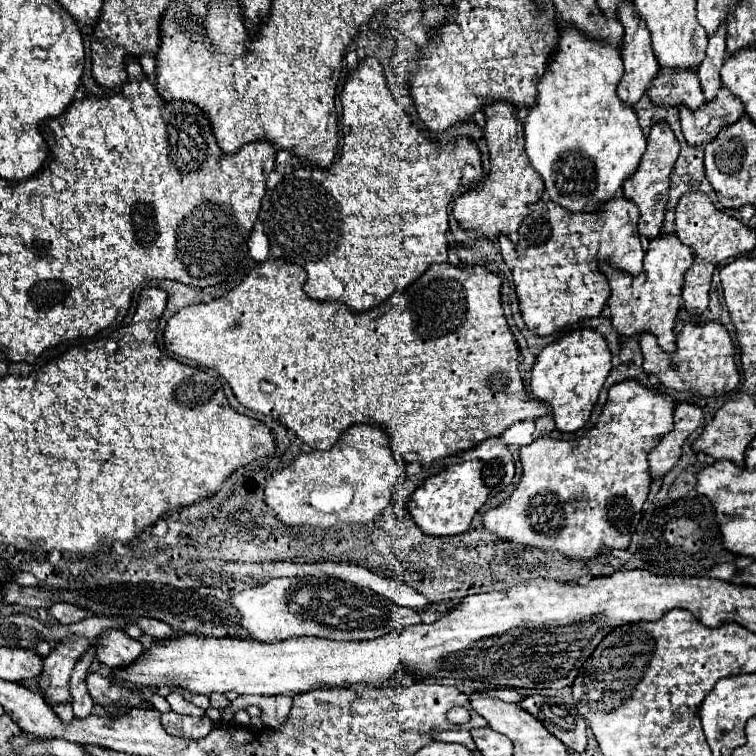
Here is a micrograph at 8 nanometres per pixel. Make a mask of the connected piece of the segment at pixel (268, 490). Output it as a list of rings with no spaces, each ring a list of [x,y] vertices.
[[[354,424],[346,428],[344,434],[340,434],[338,442],[330,450],[300,452],[298,456],[294,456],[292,464],[288,464],[278,472],[272,472],[272,476],[266,478],[264,500],[286,526],[310,524],[326,530],[344,522],[368,524],[376,520],[382,514],[382,510],[390,504],[394,488],[404,476],[406,476],[404,462],[394,456],[388,434],[382,432],[382,428],[376,424]]]

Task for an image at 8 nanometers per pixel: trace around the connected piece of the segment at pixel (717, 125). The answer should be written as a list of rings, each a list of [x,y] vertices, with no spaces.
[[[720,88],[718,96],[710,102],[704,102],[696,112],[688,106],[680,106],[682,134],[690,146],[700,146],[716,138],[718,130],[736,122],[744,114],[742,102],[728,90]]]

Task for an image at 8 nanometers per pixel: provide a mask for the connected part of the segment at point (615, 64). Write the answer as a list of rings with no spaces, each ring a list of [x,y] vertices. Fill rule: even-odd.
[[[558,22],[558,30],[560,30],[560,38],[558,38],[558,44],[556,44],[556,50],[546,66],[546,74],[540,78],[538,82],[538,94],[536,94],[536,102],[534,106],[528,108],[528,114],[526,114],[526,122],[524,122],[524,140],[526,140],[526,154],[534,166],[534,170],[544,178],[544,184],[546,184],[546,192],[548,192],[548,198],[560,206],[564,206],[566,210],[572,210],[572,212],[594,212],[598,210],[598,206],[602,206],[604,202],[608,202],[610,198],[618,196],[620,194],[620,188],[622,188],[622,182],[626,178],[630,178],[630,174],[634,174],[634,170],[638,168],[640,164],[640,158],[646,150],[646,134],[642,132],[640,124],[638,124],[638,116],[634,112],[634,108],[630,108],[628,104],[624,104],[618,94],[616,94],[616,86],[624,74],[624,66],[622,66],[622,56],[618,52],[616,46],[608,44],[608,42],[602,42],[602,40],[596,40],[596,38],[590,38],[590,36],[584,36],[580,34],[580,30],[576,30],[574,26],[566,24],[566,22]]]

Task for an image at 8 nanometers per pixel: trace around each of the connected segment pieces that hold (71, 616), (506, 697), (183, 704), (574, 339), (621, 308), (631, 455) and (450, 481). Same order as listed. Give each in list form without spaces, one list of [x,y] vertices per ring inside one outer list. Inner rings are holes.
[[[54,604],[50,610],[48,610],[56,622],[60,624],[74,624],[86,616],[92,616],[90,610],[84,610],[84,608],[78,608],[78,606],[72,606],[72,604]]]
[[[500,688],[492,690],[492,697],[508,703],[519,703],[524,698],[524,694],[520,694],[514,688]]]
[[[172,692],[170,696],[168,696],[168,702],[172,704],[172,710],[174,712],[178,712],[178,714],[190,714],[190,716],[204,716],[204,710],[202,708],[198,708],[198,706],[194,706],[192,702],[188,702],[182,694],[176,694],[176,692]]]
[[[576,328],[560,336],[556,342],[548,344],[536,356],[530,388],[538,400],[552,406],[554,422],[560,432],[576,432],[588,422],[610,370],[612,354],[604,336],[592,328]]]
[[[660,234],[650,240],[650,248],[644,256],[644,268],[638,276],[630,276],[614,266],[600,264],[600,270],[606,274],[612,296],[608,300],[612,326],[620,336],[638,336],[642,330],[652,332],[658,338],[658,344],[664,352],[674,352],[674,322],[680,310],[680,294],[684,284],[684,272],[690,268],[694,252],[690,246],[678,240],[676,234]]]
[[[624,380],[610,388],[608,400],[598,422],[578,442],[554,440],[540,436],[520,448],[522,478],[508,500],[484,514],[484,526],[514,544],[530,544],[540,550],[560,550],[570,560],[592,560],[600,556],[600,546],[628,548],[632,534],[640,522],[642,504],[650,492],[648,454],[672,430],[676,402],[670,394],[650,390],[638,380]]]
[[[500,436],[488,438],[460,454],[462,462],[448,464],[438,474],[426,478],[410,496],[408,508],[422,532],[430,536],[452,536],[466,532],[474,514],[484,502],[504,490],[514,478],[514,458]]]

